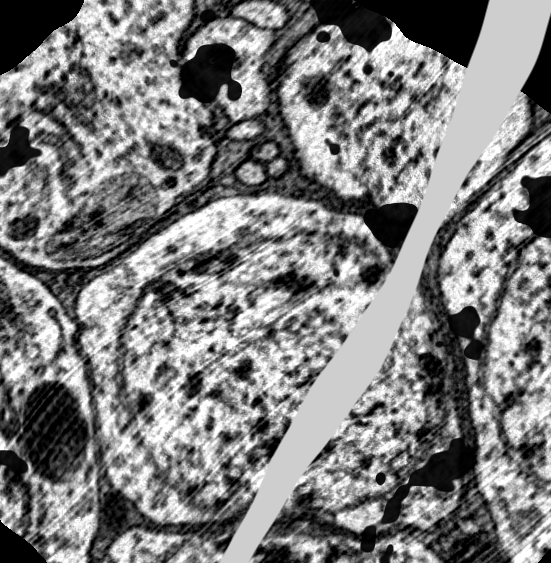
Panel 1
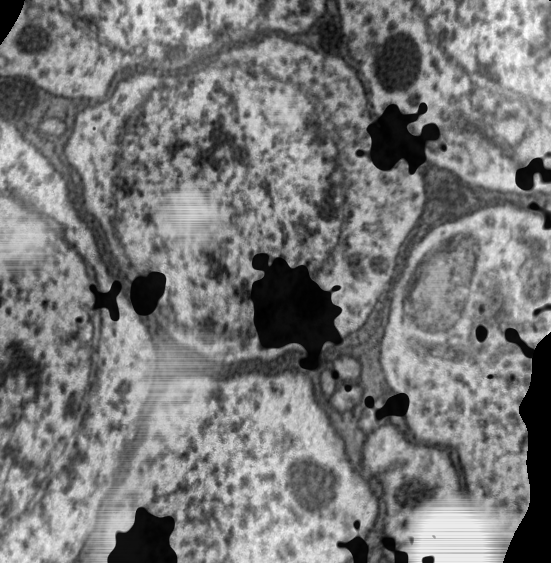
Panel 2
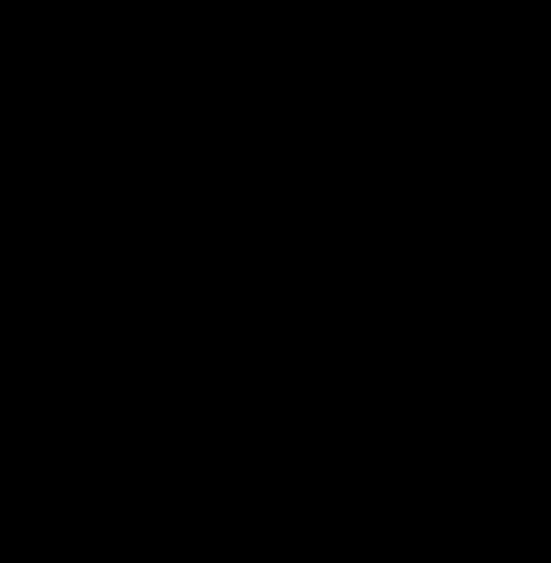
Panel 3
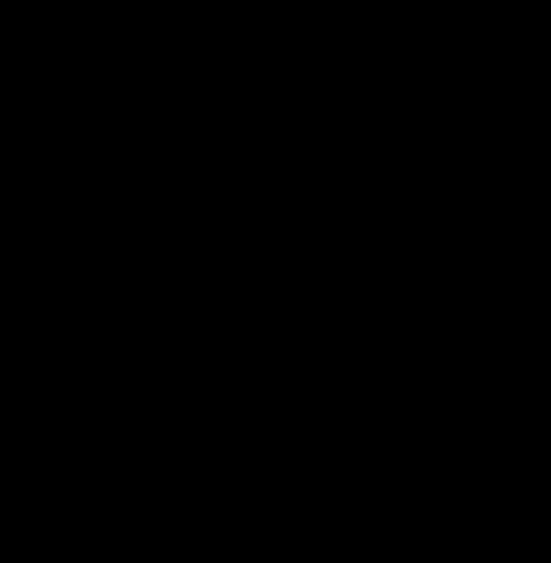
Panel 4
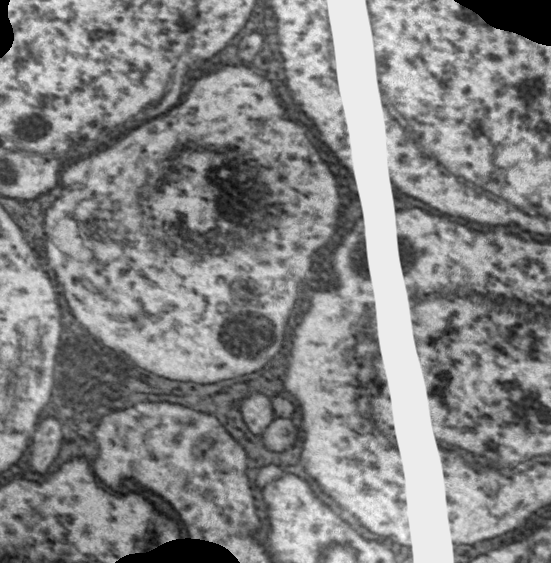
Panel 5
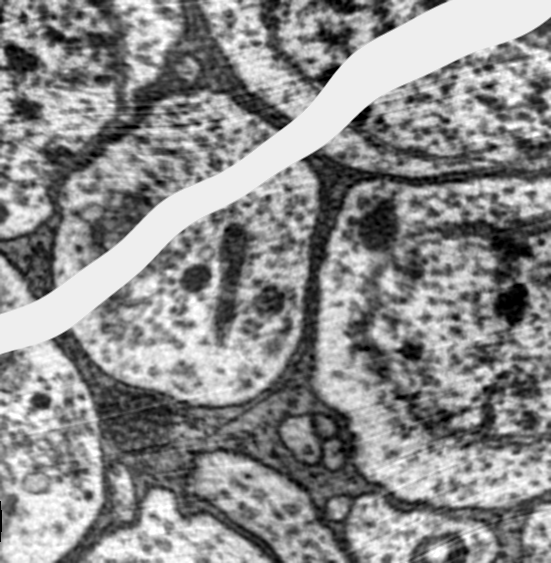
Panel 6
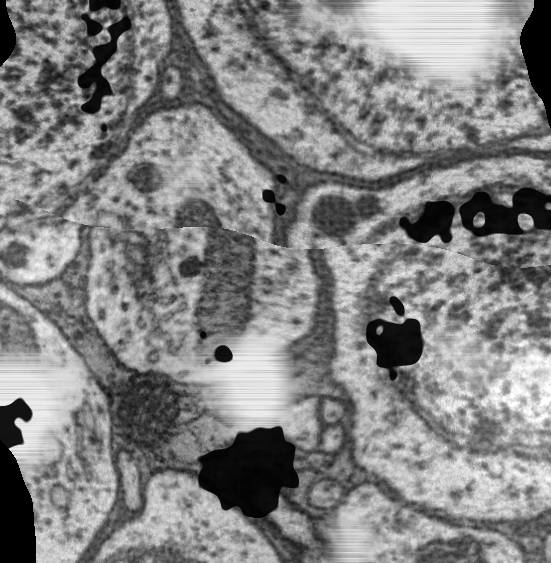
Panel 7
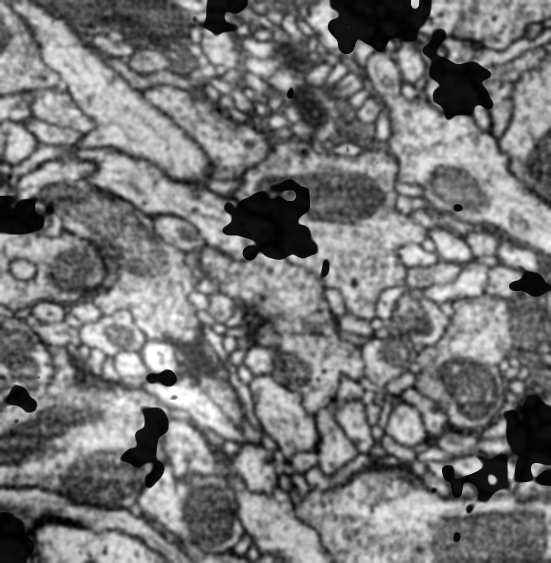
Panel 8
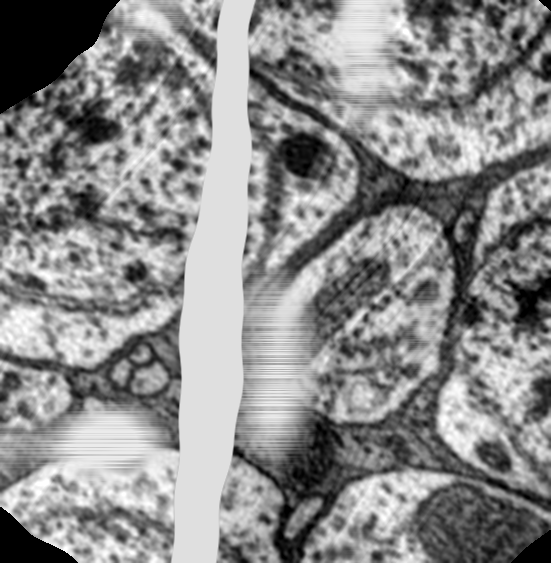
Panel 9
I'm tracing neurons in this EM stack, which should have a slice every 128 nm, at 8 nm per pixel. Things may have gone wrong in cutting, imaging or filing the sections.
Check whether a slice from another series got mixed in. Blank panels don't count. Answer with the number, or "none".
8

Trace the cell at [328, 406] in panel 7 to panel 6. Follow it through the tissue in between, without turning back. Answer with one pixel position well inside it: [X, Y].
[326, 426]

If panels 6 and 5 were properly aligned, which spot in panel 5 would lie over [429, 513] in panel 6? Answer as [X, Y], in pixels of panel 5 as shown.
[339, 530]

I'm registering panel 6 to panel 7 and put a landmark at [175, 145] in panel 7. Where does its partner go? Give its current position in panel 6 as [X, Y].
[199, 141]

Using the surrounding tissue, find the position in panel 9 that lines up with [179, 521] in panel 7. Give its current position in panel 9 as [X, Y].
[225, 525]

